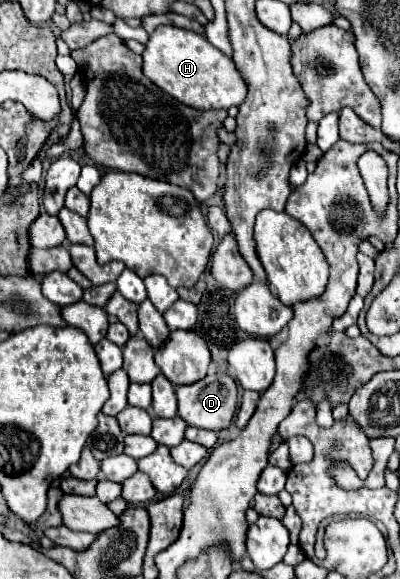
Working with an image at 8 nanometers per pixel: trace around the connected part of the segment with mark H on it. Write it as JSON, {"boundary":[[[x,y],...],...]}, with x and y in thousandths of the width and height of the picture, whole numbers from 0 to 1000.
{"boundary":[[[400,43],[365,74],[355,92],[360,98],[360,130],[385,140],[425,168],[465,178],[485,188],[570,188],[600,181],[615,171],[615,140],[590,119],[580,98],[560,95],[545,81],[515,71],[500,57],[445,50],[430,43]]]}

